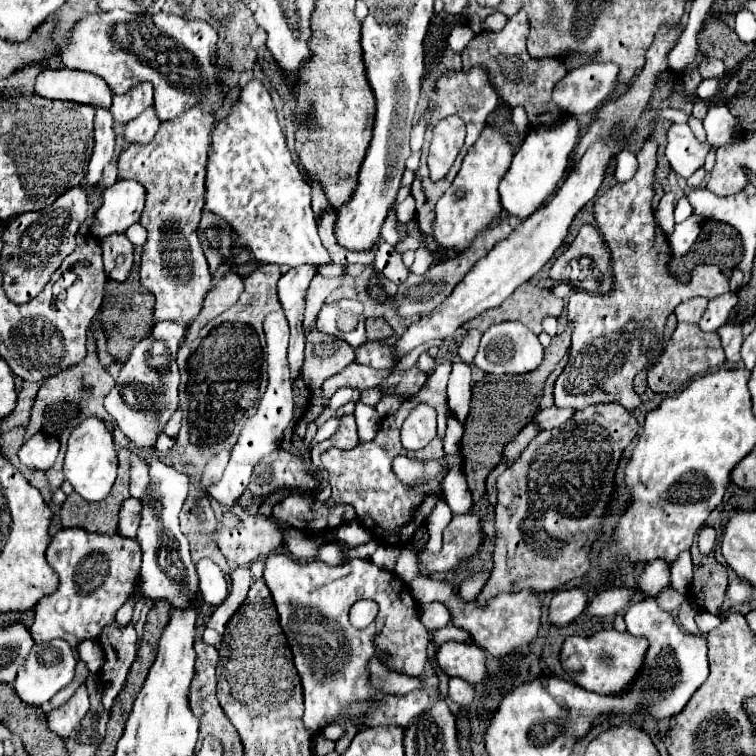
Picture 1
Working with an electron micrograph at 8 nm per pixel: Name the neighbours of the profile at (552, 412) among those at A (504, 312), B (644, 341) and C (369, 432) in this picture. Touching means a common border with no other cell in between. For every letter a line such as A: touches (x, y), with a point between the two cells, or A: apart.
A: apart
B: touches (565, 407)
C: apart

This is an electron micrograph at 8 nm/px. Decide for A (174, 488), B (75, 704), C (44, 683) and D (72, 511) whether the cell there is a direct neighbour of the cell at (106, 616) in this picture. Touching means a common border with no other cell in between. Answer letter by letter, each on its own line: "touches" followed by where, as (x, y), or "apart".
A: touches (140, 559)
B: apart
C: touches (58, 638)
D: touches (91, 531)

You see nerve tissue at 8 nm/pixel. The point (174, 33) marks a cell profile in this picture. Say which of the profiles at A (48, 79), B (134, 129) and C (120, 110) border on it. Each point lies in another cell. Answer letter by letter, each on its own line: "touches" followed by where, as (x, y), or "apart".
A: touches (93, 74)
B: touches (155, 115)
C: touches (134, 86)

